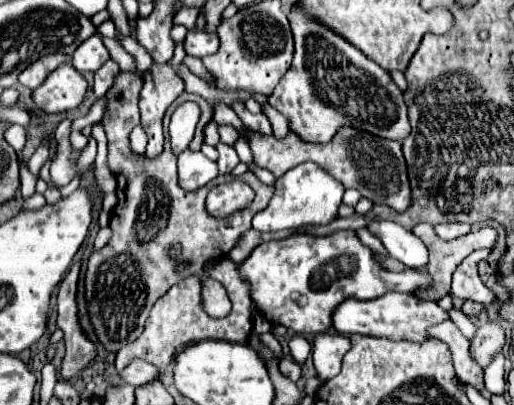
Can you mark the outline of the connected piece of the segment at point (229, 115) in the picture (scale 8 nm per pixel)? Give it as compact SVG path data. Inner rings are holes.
M220 101L214 103L214 117L216 117L216 123L231 125L236 131L240 131L240 127L242 127L242 121L238 119L238 115L228 105L224 105Z

